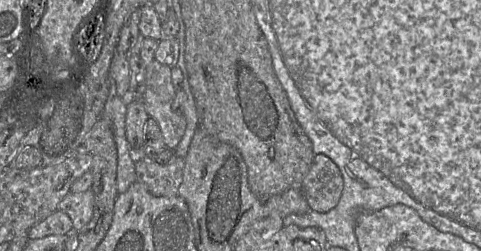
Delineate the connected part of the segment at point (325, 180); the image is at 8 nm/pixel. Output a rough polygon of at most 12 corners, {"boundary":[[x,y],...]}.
{"boundary":[[314,154],[300,187],[313,211],[328,212],[340,200],[337,165]]}

